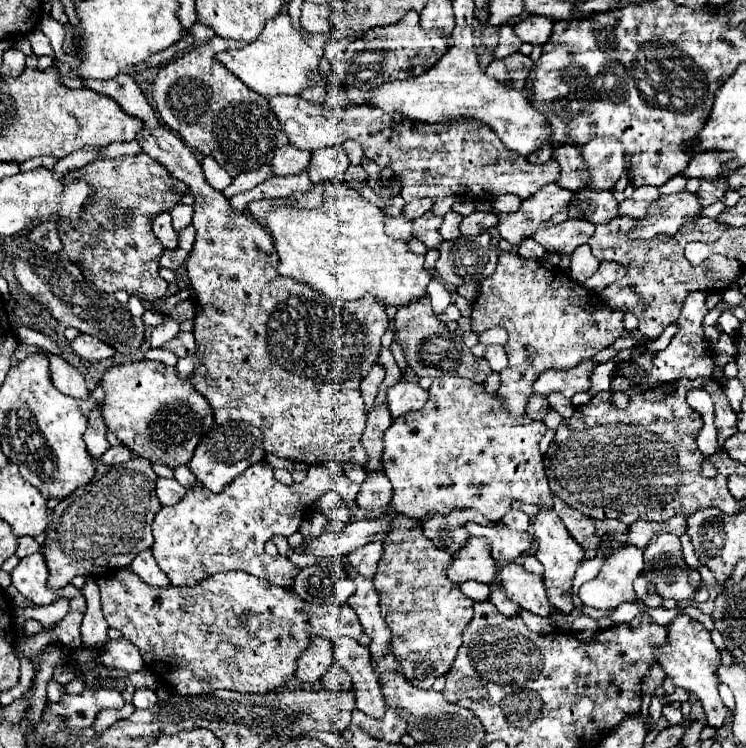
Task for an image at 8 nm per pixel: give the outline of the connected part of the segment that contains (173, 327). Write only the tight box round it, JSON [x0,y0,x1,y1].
[150,320,178,348]

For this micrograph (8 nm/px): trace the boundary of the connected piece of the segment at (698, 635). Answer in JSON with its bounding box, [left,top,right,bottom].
[654,612,728,728]

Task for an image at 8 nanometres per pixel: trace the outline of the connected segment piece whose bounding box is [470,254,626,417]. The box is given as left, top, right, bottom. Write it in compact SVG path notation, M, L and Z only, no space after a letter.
M500 254L496 272L482 280L482 288L476 302L472 304L470 318L472 318L474 334L480 334L492 326L502 326L508 332L508 342L504 350L508 354L510 364L506 370L500 372L502 386L498 394L506 400L508 412L514 417L524 414L530 392L532 392L532 384L544 370L550 370L550 368L568 370L576 366L576 362L584 358L592 358L598 350L608 348L620 336L626 334L626 328L622 324L624 312L612 310L608 304L604 306L604 302L596 294L582 288L578 282L572 282L572 278L564 276L560 268L548 268L544 262L526 260L518 254Z

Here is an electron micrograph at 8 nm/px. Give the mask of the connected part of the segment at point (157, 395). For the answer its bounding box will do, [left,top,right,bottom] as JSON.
[100,360,214,468]

